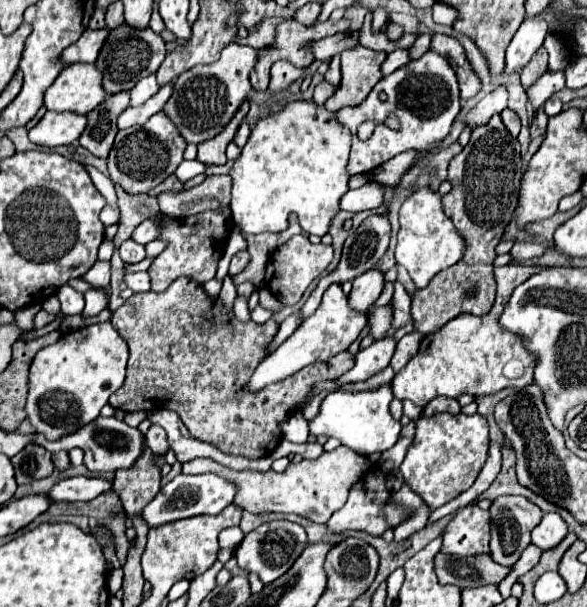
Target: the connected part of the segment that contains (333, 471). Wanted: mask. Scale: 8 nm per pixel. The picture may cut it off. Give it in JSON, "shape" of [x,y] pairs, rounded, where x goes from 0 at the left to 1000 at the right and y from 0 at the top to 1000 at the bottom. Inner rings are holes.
{"shape":[[[579,733],[576,740],[569,740],[562,746],[549,746],[535,759],[518,756],[511,763],[497,763],[484,779],[470,779],[463,773],[453,779],[392,776],[388,769],[382,769],[361,756],[330,756],[310,769],[310,779],[327,779],[327,783],[368,779],[368,783],[395,792],[402,799],[399,829],[409,839],[419,839],[426,845],[450,845],[450,842],[504,845],[535,862],[555,862],[566,852],[566,845],[576,842],[589,829],[596,802],[603,796],[610,796],[610,789],[617,789],[617,779],[624,779],[627,773],[630,773],[627,753],[617,753],[606,743],[600,743],[596,736]]]}

